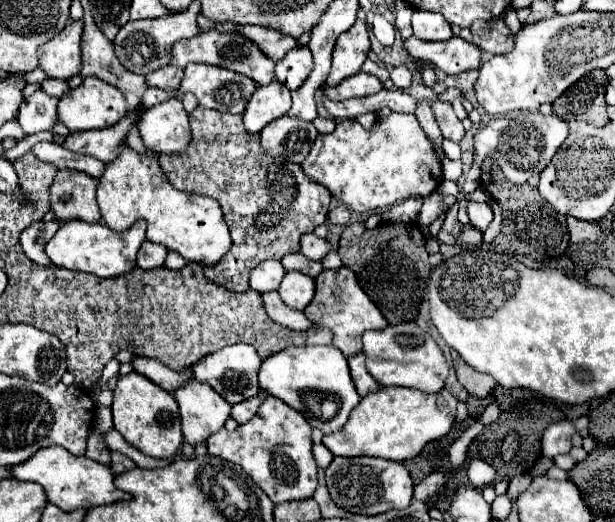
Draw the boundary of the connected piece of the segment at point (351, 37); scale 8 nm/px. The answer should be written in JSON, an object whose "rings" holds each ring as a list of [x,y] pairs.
{"rings":[[[356,19],[356,23],[338,37],[332,53],[332,69],[328,73],[326,85],[336,87],[350,75],[356,75],[366,61],[370,51],[370,35],[366,21]]]}

